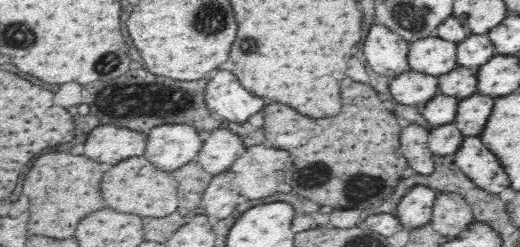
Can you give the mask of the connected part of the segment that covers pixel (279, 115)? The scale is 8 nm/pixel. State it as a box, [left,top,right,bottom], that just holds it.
[262,78,401,208]

